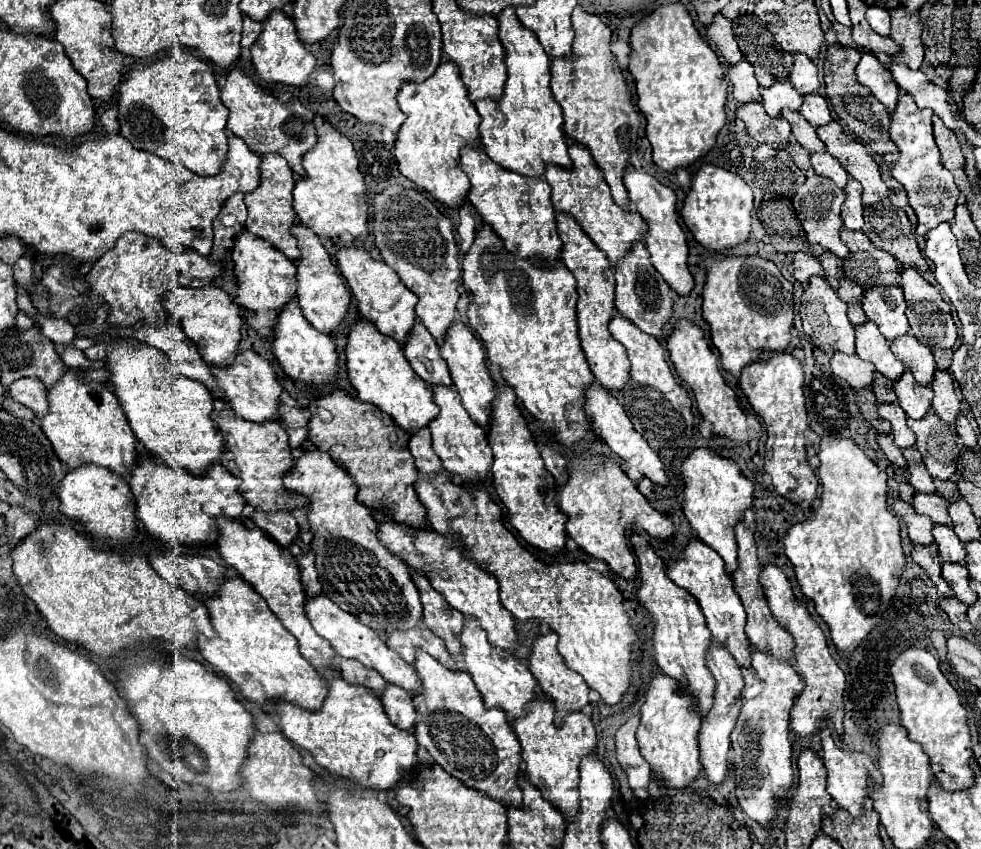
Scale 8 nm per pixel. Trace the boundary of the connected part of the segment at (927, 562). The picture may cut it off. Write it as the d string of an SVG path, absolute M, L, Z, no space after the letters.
M934 544L928 546L914 546L912 548L912 560L918 562L926 574L930 576L930 580L934 582L934 586L938 588L940 594L948 596L950 586L946 584L946 580L940 576L940 556L938 556L938 548Z

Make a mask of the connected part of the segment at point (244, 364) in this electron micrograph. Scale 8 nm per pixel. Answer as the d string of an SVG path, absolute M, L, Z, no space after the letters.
M240 352L230 368L212 366L212 372L216 376L218 388L226 394L226 402L232 406L236 416L250 420L250 422L256 422L256 424L282 420L282 416L278 412L280 396L282 396L282 384L278 382L276 372L268 360L264 360L256 352Z

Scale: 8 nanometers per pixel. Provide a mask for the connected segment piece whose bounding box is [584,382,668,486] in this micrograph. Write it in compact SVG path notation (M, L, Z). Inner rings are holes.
M594 382L588 390L586 390L586 408L588 412L588 418L592 420L594 424L594 430L596 434L610 446L610 450L620 456L624 462L634 462L638 466L638 470L650 478L654 484L660 484L660 486L668 486L668 474L664 470L664 464L660 460L660 456L648 446L648 442L642 440L642 434L638 434L630 422L630 418L626 416L624 408L618 404L618 400L608 392L604 390L598 382Z

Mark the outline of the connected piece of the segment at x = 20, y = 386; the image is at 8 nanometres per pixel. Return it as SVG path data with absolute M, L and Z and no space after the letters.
M20 378L8 388L8 392L16 402L28 406L36 414L36 418L42 418L44 412L48 412L48 390L44 388L44 384L40 384L40 380Z

